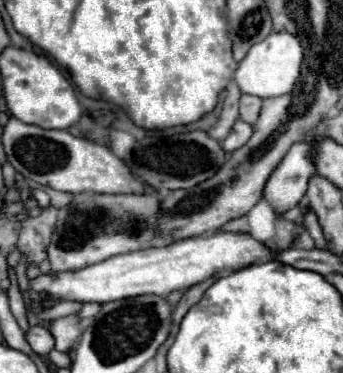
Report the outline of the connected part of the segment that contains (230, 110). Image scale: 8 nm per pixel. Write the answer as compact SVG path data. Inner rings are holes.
M231 84L229 88L229 96L223 100L223 112L217 120L217 124L209 130L209 136L215 136L217 140L225 140L227 134L231 132L235 120L239 118L239 98L241 98L241 92L235 84Z

